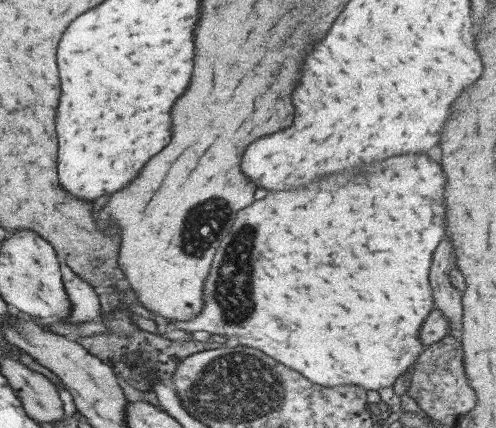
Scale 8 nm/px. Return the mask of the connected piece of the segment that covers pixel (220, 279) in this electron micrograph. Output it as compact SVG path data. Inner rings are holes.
M405 154L405 156L391 156L379 164L369 164L367 172L355 168L347 172L337 172L329 176L321 176L319 180L285 192L271 192L261 200L255 200L251 206L237 212L229 234L219 244L215 258L211 262L209 276L205 278L203 286L203 307L197 316L191 320L169 320L167 331L181 330L186 332L205 331L211 335L225 337L226 340L237 340L243 346L251 346L271 356L279 365L284 365L313 384L334 387L339 385L355 385L364 390L377 390L395 382L398 376L406 373L411 364L421 356L424 346L417 339L417 332L421 328L421 320L433 308L427 284L427 268L431 262L431 250L443 238L443 172L439 164L435 164L425 154ZM245 300L247 300L247 334L245 334Z

